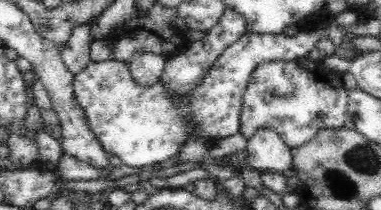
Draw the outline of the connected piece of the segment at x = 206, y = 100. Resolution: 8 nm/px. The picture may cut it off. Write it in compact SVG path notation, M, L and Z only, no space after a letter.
M317 26L311 29L303 29L294 34L256 34L246 32L244 36L231 44L216 59L214 66L210 68L203 83L198 85L187 97L172 99L162 87L162 81L158 80L153 85L141 86L130 75L129 67L122 61L104 60L104 62L92 62L82 69L82 72L74 75L72 80L72 95L78 107L82 109L88 127L92 129L94 137L109 156L116 156L126 166L138 168L140 166L158 166L164 163L174 152L180 150L180 146L186 142L186 130L189 126L195 126L201 130L203 139L216 140L226 138L238 133L240 127L241 108L244 106L244 92L247 80L253 69L264 60L293 60L307 56L312 50L316 50L317 42L326 37L324 28Z

